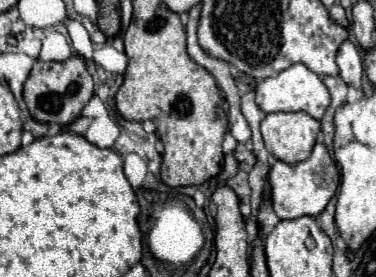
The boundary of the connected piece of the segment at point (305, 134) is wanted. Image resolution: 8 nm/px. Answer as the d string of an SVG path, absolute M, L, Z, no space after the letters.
M276 112L262 120L266 150L286 164L302 162L310 156L320 122L306 112Z

